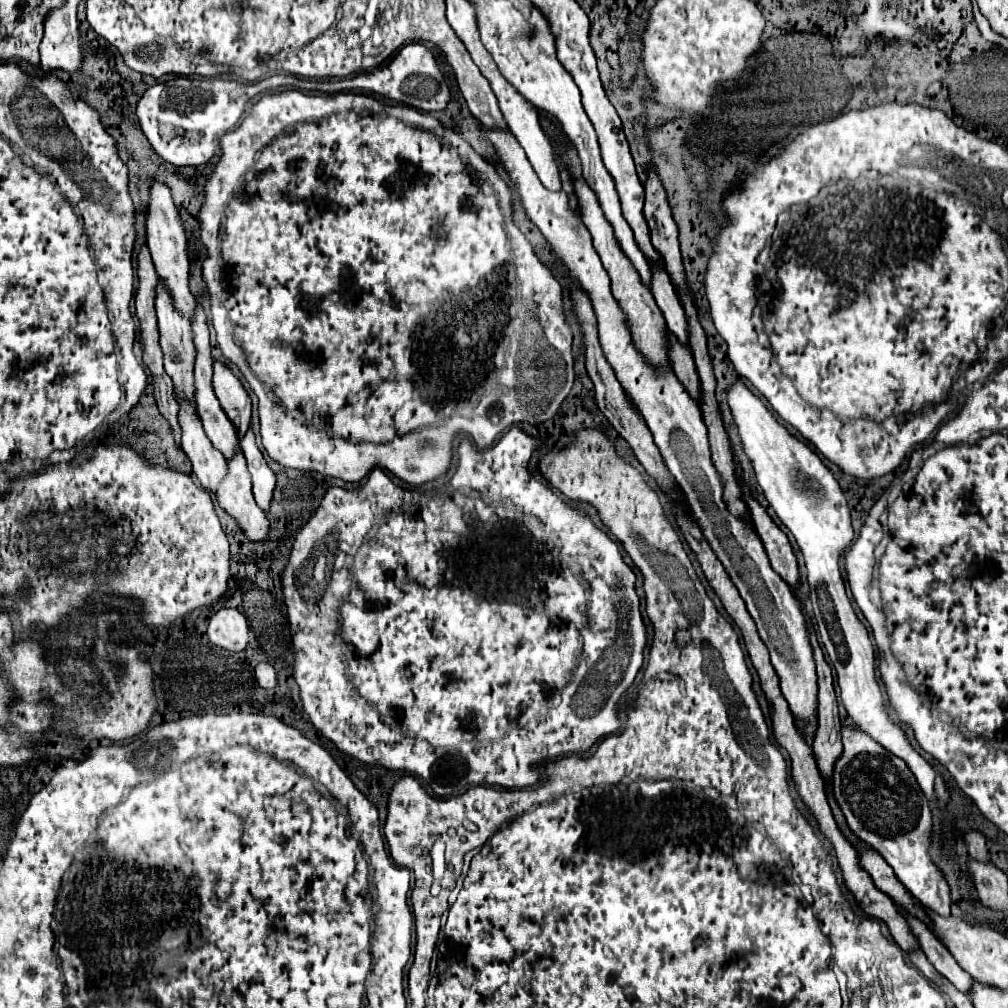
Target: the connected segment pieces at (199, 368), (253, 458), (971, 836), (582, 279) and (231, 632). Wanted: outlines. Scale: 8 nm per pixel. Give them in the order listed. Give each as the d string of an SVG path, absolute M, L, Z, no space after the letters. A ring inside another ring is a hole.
M197 305L195 315L193 315L193 343L197 347L197 361L195 361L195 401L197 401L197 411L203 423L203 429L207 433L207 437L211 439L211 443L215 445L215 449L219 449L223 453L223 457L229 461L235 457L235 449L237 449L237 433L233 433L233 425L227 419L225 411L221 409L215 393L213 393L213 385L211 385L211 377L213 377L213 359L211 359L211 347L209 347L209 327L207 327L207 315L203 311L201 305Z
M251 429L241 439L241 451L247 459L247 467L249 467L249 473L253 477L255 501L263 511L269 511L269 505L271 505L271 499L273 499L273 489L275 489L275 473L269 469L263 453L255 445L255 437L253 437Z
M965 831L965 843L967 843L967 853L971 859L977 861L989 861L989 849L987 849L987 841L979 831Z
M479 125L479 127L483 129L483 135L495 145L501 163L509 171L511 181L521 195L527 217L541 229L541 233L551 243L555 253L567 265L569 275L577 283L577 287L587 293L593 305L595 317L597 317L599 343L601 343L605 359L613 367L615 377L623 385L625 393L631 397L631 401L643 415L647 427L653 433L655 445L661 449L665 465L669 467L677 483L685 489L685 495L689 497L689 505L693 505L693 517L701 521L701 531L705 539L709 541L717 559L723 563L727 575L731 577L733 585L743 597L747 611L757 625L759 637L763 639L763 643L767 645L771 653L771 663L781 679L781 691L793 715L805 723L805 731L809 735L815 735L817 731L817 671L815 671L813 647L809 643L807 619L801 611L799 601L791 593L791 587L771 569L767 553L757 533L749 533L749 529L745 529L745 525L741 525L741 521L737 521L737 517L733 517L725 509L725 503L721 501L721 479L717 477L717 469L713 469L713 461L709 453L709 437L707 437L707 429L705 429L699 405L695 403L695 399L691 399L691 395L685 391L683 383L677 379L673 369L669 369L669 365L653 367L637 351L633 337L631 337L631 327L627 323L627 315L617 305L617 299L611 293L611 279L607 271L603 269L597 251L593 249L591 233L587 231L579 215L571 209L569 195L565 191L553 193L543 187L529 159L525 157L525 151L521 149L521 145L515 141L513 135L509 135L507 131L487 129L485 125Z
M219 609L209 621L207 637L213 645L219 645L227 651L243 651L249 637L245 615L237 609Z

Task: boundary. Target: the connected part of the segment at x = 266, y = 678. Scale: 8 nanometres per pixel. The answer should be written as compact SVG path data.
M259 663L255 667L255 679L263 689L271 689L277 685L277 673L269 663Z

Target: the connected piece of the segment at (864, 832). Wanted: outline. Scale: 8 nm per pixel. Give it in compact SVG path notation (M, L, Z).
M843 727L843 755L833 769L833 795L841 807L849 829L877 849L893 867L899 881L925 907L941 917L949 917L949 885L929 857L931 841L931 803L921 793L913 773L887 749L881 749L867 733Z

